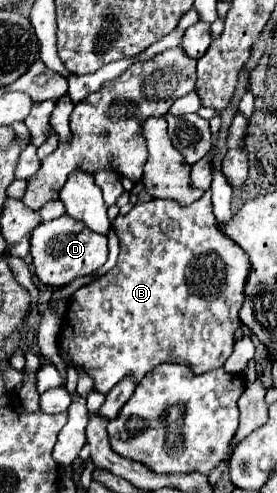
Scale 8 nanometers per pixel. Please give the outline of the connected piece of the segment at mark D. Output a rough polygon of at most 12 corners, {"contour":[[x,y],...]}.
{"contour":[[65,214],[31,232],[39,282],[61,288],[107,262],[107,236]]}

